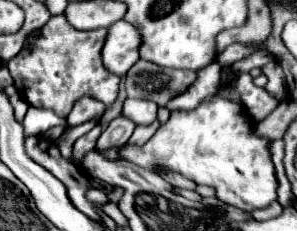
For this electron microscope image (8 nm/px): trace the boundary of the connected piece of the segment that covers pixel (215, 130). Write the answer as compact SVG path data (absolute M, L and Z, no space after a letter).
M208 96L194 110L174 110L166 124L142 146L128 144L120 150L120 158L150 172L156 168L180 174L196 184L216 188L216 196L226 204L234 204L252 212L276 200L278 180L270 160L270 140L254 132L256 122L246 106L224 96Z

